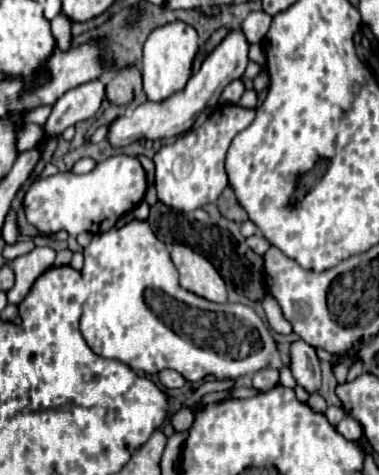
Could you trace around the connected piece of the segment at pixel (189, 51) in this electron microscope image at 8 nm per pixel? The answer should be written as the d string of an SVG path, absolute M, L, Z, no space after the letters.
M171 22L161 28L155 28L145 42L143 62L141 62L143 90L145 90L147 98L153 102L163 102L171 94L183 90L191 76L191 68L193 68L197 50L199 50L199 36L191 26L187 26L183 22Z

